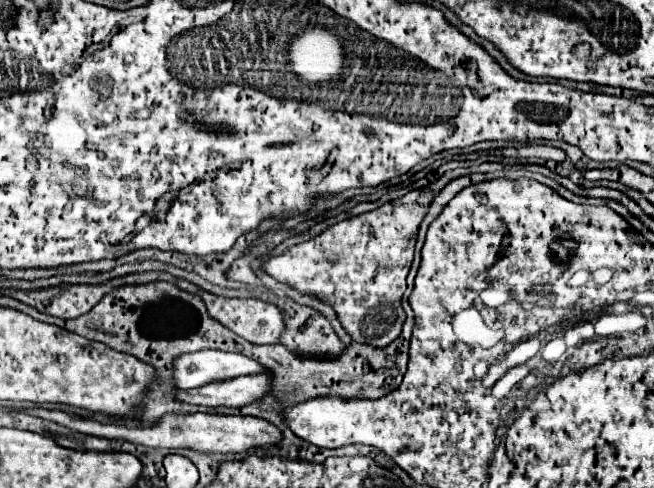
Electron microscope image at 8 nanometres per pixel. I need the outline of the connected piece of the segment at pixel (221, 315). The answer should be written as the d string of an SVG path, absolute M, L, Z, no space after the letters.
M192 290L194 294L202 296L202 300L206 302L208 308L208 316L212 316L214 320L222 322L222 326L230 328L234 334L242 336L244 340L252 342L252 344L276 344L280 334L284 332L284 320L282 320L282 310L276 308L274 304L262 302L262 300L246 300L246 298L222 298L222 296L214 296L208 292Z

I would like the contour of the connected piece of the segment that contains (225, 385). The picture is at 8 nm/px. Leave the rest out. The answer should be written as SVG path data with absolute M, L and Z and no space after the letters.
M262 372L252 376L240 376L234 380L204 384L192 390L178 390L174 398L178 402L202 406L244 406L266 396L270 384L272 384L270 376Z

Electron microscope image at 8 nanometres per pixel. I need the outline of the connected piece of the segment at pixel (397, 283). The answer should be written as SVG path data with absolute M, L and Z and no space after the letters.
M408 198L388 202L372 212L326 228L316 238L268 258L260 268L300 294L310 294L330 304L354 342L386 348L400 336L406 320L400 300L414 258L418 226L426 210L428 204L410 202Z

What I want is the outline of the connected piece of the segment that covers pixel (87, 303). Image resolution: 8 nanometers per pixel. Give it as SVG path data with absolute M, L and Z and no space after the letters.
M116 278L100 286L62 286L62 288L50 288L50 290L30 292L30 294L10 290L10 296L36 308L38 312L56 316L60 320L70 320L90 312L94 304L98 304L98 300L106 296L106 292L112 292L120 284L122 284L120 278Z

